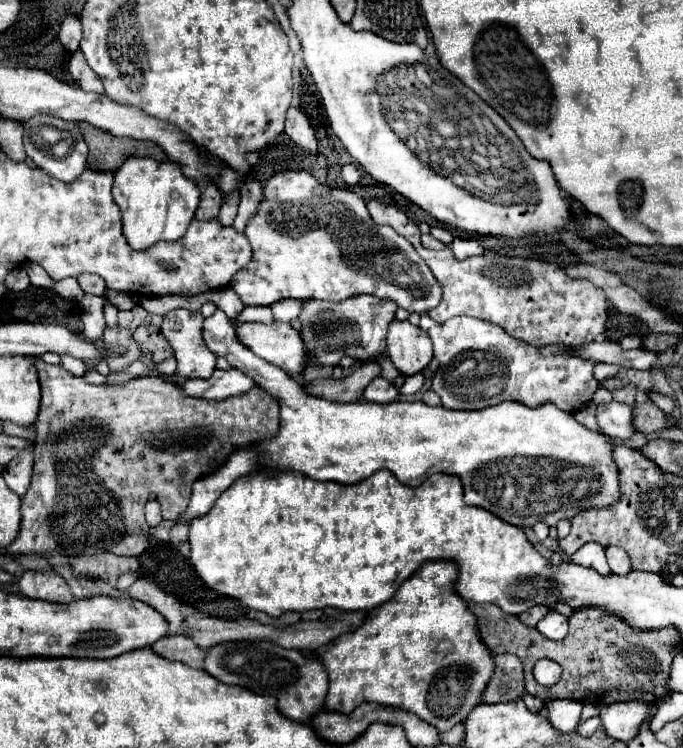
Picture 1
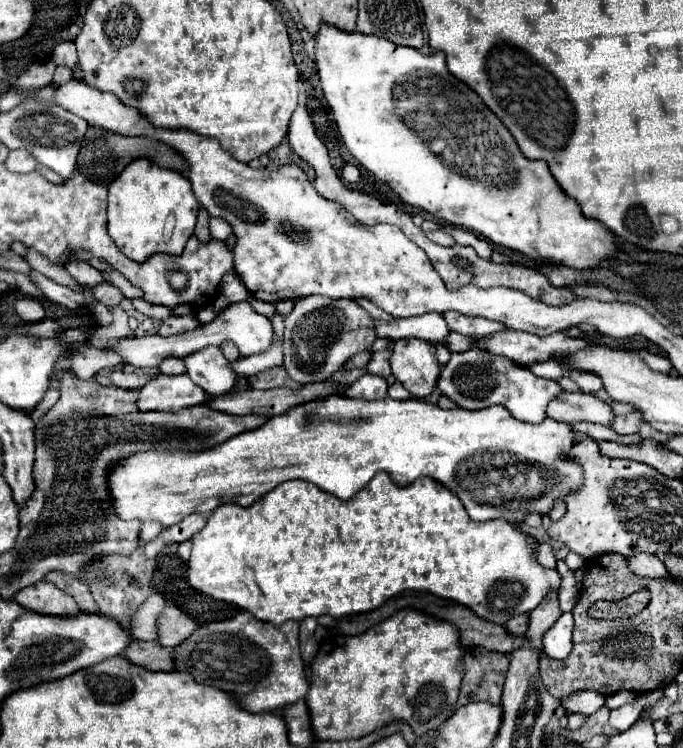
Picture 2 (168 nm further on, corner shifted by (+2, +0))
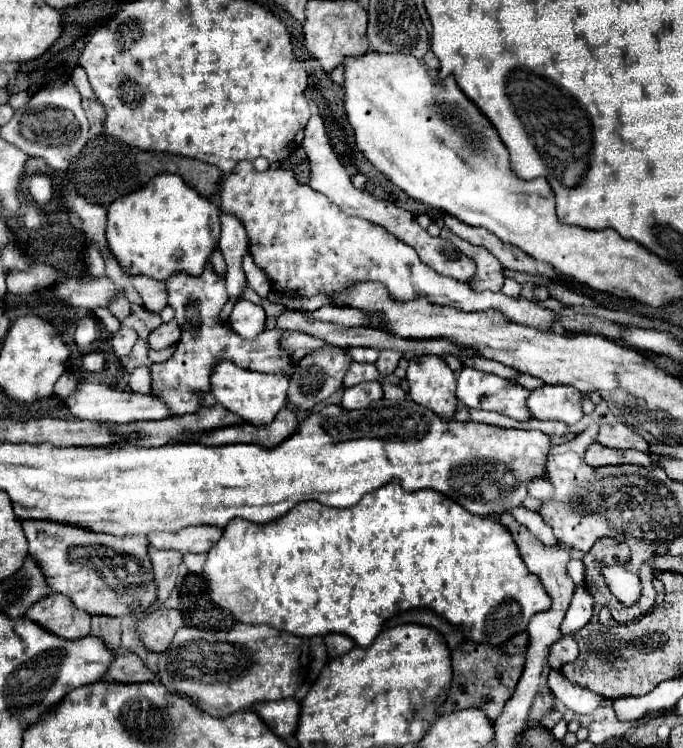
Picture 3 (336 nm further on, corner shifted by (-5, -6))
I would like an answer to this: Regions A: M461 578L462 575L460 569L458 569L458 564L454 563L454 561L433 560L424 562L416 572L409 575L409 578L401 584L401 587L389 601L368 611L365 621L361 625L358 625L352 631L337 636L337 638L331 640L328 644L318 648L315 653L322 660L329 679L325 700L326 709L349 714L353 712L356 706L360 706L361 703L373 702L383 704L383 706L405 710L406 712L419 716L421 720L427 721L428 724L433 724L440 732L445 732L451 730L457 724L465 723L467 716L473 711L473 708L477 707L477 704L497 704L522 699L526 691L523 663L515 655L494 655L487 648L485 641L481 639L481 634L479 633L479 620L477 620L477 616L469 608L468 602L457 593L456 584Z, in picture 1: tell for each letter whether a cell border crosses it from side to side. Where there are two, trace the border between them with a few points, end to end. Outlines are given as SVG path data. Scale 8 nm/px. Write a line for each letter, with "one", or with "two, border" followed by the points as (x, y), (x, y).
A: two, border (494, 655), (494, 671), (480, 697), (481, 702)

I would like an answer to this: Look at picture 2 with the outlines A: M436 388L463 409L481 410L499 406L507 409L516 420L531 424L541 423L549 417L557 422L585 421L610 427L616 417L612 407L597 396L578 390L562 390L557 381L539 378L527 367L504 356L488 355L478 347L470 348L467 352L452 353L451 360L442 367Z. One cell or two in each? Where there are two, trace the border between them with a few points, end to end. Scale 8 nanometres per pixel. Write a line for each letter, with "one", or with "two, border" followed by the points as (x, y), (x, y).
A: two, border (562, 390), (544, 409), (546, 416)

